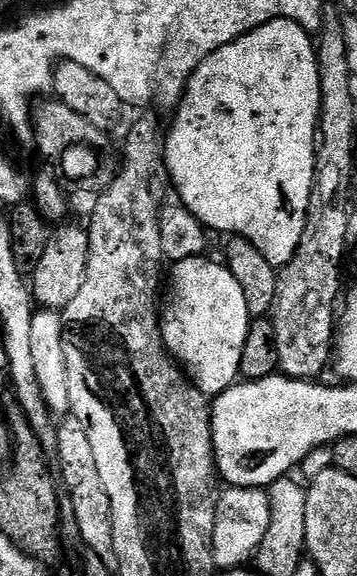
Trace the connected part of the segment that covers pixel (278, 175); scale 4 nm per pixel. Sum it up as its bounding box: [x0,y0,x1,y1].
[164,19,321,268]

